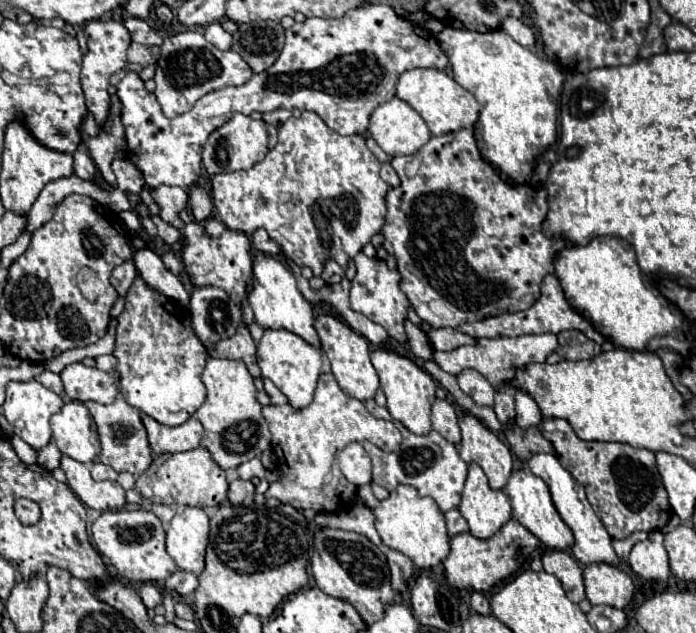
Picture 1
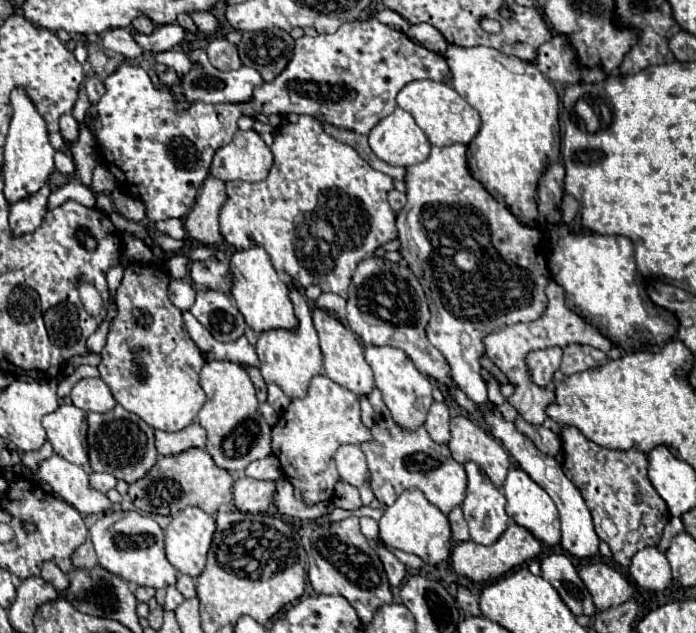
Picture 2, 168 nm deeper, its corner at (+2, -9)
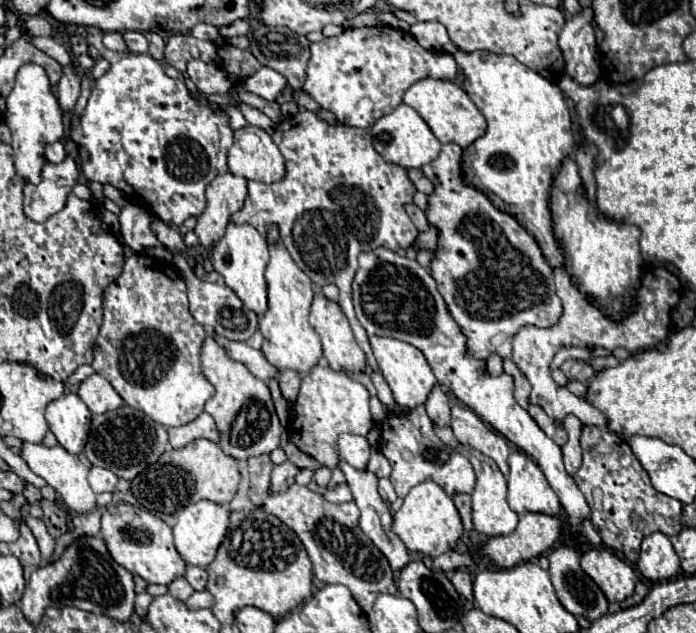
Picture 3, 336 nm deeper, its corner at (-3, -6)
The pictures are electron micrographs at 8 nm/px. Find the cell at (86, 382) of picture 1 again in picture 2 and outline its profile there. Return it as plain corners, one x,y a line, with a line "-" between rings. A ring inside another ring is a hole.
83,378
71,390
71,402
85,412
109,412
117,404
101,378

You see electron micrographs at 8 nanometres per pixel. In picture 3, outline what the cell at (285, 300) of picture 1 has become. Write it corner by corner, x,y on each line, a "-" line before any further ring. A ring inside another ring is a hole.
230,223
226,229
226,235
218,241
218,245
212,251
212,263
214,263
214,269
224,277
226,285
244,303
244,307
254,311
258,317
266,313
268,295
266,295
264,273
266,273
266,263
268,263
268,243
252,225

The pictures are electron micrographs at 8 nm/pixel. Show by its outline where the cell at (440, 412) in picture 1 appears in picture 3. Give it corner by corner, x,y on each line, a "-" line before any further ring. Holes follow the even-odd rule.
438,385
432,389
424,407
436,427
450,427
450,401
448,401
446,393
440,391

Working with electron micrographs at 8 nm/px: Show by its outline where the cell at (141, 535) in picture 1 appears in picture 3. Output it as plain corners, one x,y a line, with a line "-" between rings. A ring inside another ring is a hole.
128,503
108,505
106,513
102,515
100,535
112,559
124,569
128,569
132,575
140,575
146,583
170,585
186,571
184,559
178,555
172,543
172,529
160,517
148,513
142,507
132,507

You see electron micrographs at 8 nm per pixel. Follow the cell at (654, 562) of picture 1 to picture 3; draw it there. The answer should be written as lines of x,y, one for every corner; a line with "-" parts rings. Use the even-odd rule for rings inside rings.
652,533
644,537
638,571
650,581
670,579
680,571
680,559
664,533

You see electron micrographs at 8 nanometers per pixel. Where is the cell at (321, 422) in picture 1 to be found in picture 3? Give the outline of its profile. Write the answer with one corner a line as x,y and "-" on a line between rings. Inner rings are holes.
314,367
308,377
302,379
300,395
294,401
294,417
290,421
290,441
306,455
316,459
320,467
314,471
314,479
320,487
326,487
332,477
332,467
338,467
338,435
340,433
360,433
366,435
372,427
370,395
366,387
346,373
336,373
330,367

